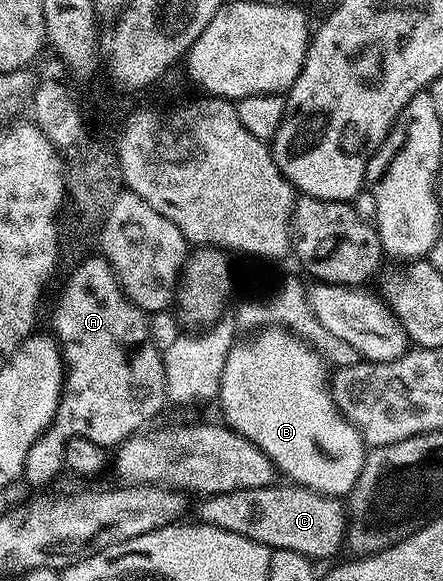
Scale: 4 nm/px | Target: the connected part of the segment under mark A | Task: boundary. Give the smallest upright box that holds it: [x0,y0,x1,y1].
[22,255,168,485]

